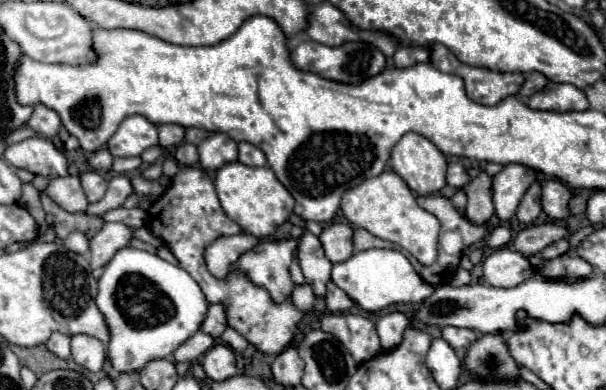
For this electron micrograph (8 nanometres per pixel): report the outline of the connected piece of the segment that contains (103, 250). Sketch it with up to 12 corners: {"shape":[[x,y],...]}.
{"shape":[[106,223],[90,239],[92,267],[104,267],[132,239],[162,245],[146,225]]}

